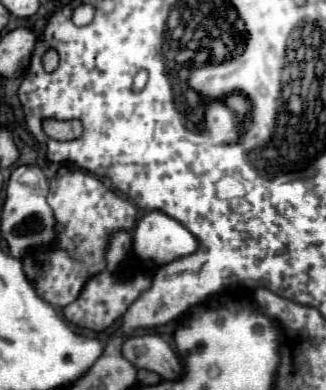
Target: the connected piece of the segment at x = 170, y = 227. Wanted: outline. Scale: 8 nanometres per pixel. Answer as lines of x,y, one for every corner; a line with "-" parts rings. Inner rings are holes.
162,211
146,213
134,229
134,251
138,257
152,259
158,265
192,255
196,247
196,237
180,221

